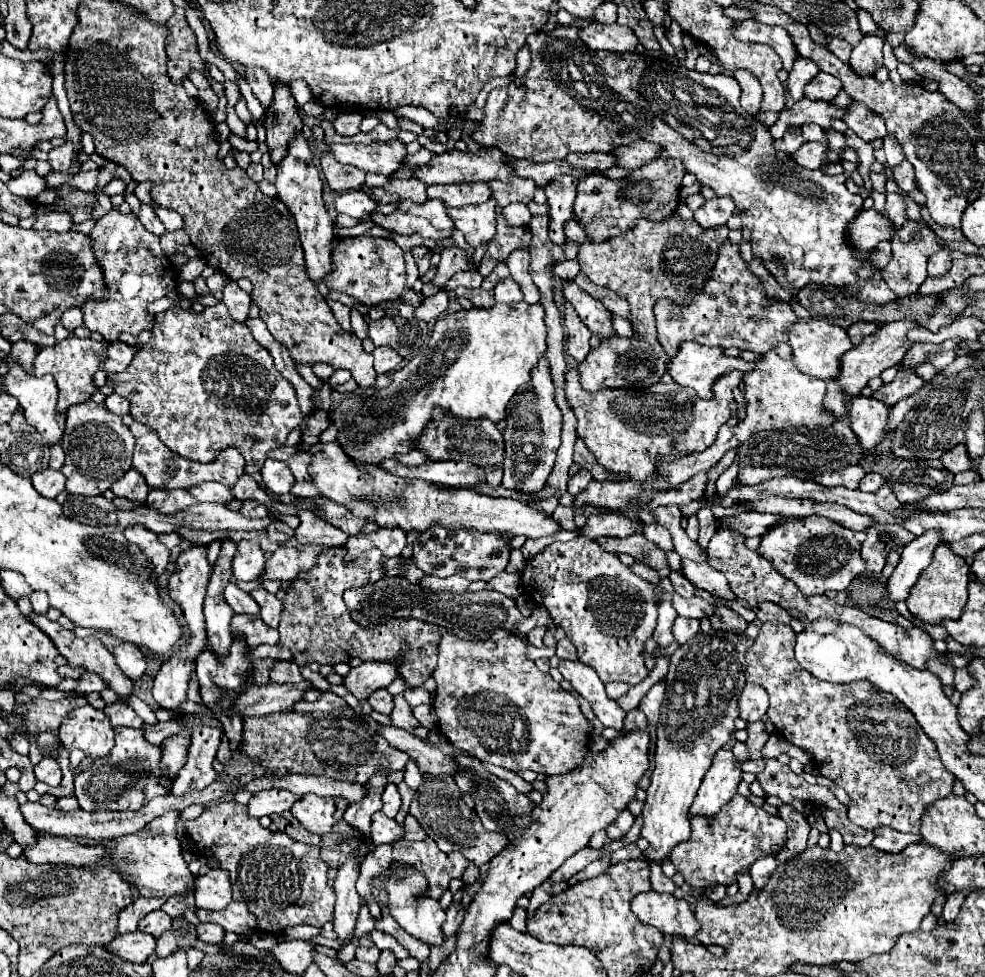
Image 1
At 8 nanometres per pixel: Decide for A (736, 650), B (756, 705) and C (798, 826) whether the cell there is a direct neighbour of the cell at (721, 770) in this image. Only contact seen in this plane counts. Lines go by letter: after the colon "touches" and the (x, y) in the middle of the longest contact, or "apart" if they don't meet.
A: touches (701, 780)
B: apart
C: apart

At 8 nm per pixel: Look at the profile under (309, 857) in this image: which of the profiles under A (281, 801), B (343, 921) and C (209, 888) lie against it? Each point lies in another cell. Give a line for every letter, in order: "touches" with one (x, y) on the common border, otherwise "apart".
A: touches (249, 818)
B: touches (334, 903)
C: touches (230, 881)

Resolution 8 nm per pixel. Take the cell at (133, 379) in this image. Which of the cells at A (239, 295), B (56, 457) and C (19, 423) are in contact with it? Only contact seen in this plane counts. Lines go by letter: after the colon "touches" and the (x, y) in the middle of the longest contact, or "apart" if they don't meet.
A: touches (230, 315)
B: apart
C: apart

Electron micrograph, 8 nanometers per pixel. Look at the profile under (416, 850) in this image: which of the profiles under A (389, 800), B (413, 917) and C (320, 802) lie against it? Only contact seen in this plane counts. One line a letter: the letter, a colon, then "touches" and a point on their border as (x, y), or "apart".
A: apart
B: touches (422, 872)
C: apart

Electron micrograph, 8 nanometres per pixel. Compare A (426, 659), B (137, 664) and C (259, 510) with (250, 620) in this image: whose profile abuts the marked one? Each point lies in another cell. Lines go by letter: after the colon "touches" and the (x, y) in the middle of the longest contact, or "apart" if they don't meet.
A: touches (278, 638)
B: apart
C: apart

